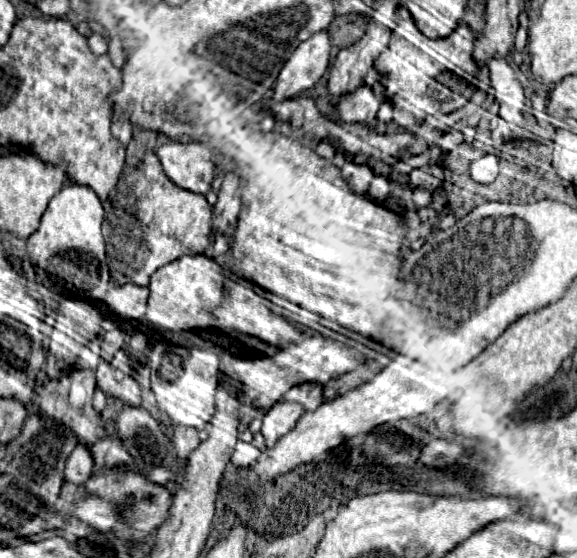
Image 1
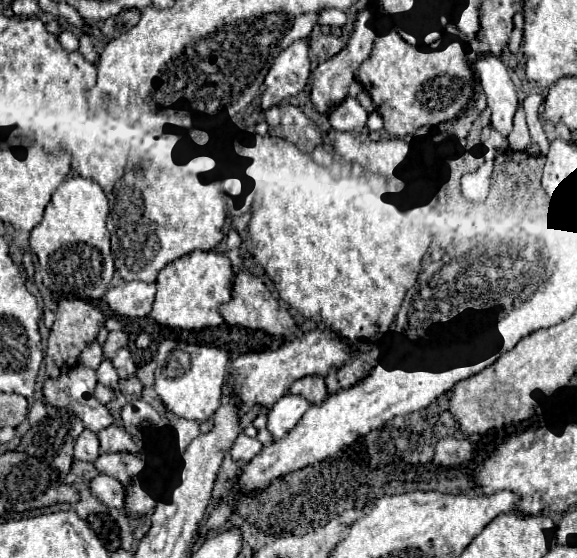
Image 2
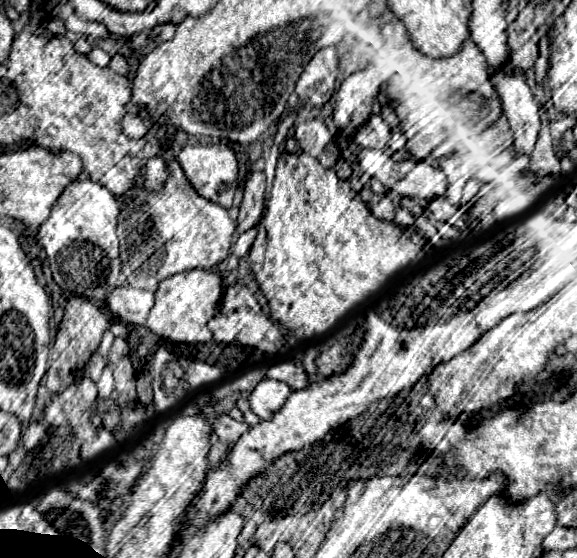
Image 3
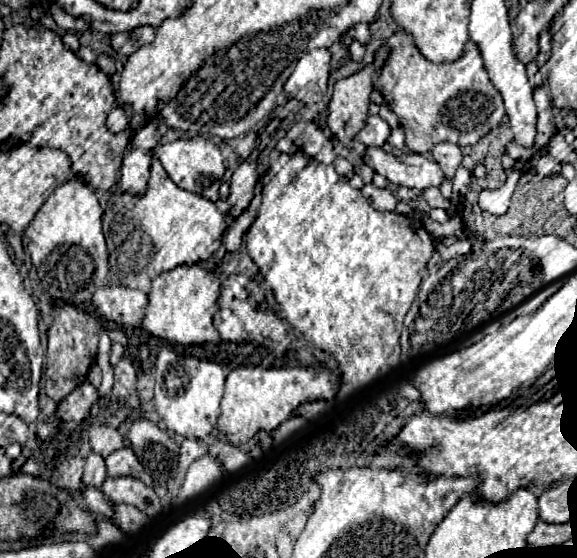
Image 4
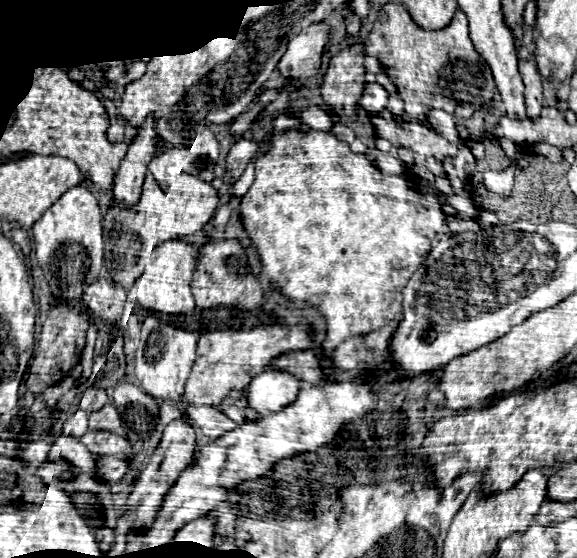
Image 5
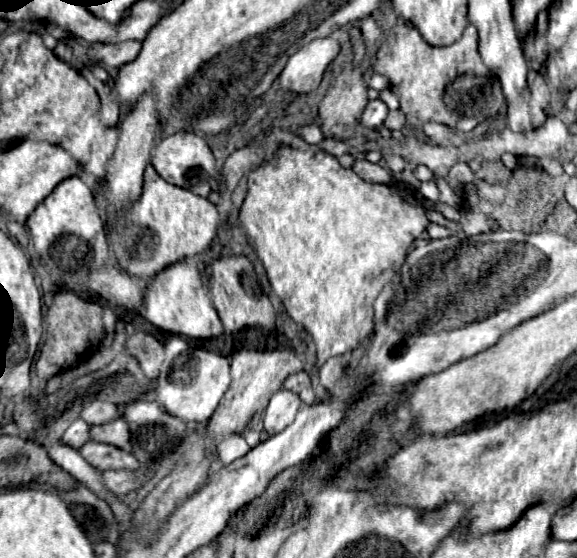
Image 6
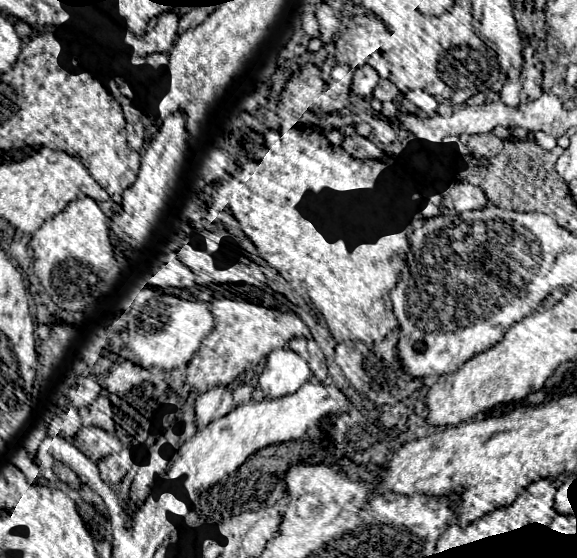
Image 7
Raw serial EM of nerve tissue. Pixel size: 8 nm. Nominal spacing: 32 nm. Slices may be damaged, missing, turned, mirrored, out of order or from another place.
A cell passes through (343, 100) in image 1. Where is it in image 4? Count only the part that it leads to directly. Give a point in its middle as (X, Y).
(375, 134)

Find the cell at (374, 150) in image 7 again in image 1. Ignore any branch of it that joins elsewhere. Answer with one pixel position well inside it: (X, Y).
(360, 177)

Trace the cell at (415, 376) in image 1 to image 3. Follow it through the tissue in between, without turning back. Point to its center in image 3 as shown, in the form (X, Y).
(439, 291)

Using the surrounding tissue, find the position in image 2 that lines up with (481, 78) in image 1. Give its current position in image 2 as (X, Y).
(473, 83)

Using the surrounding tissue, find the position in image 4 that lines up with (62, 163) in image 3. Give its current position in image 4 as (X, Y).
(47, 164)

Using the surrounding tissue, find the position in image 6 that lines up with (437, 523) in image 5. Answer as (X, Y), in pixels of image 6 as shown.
(417, 542)

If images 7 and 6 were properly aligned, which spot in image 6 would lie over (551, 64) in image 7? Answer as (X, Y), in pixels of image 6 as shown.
(553, 86)

